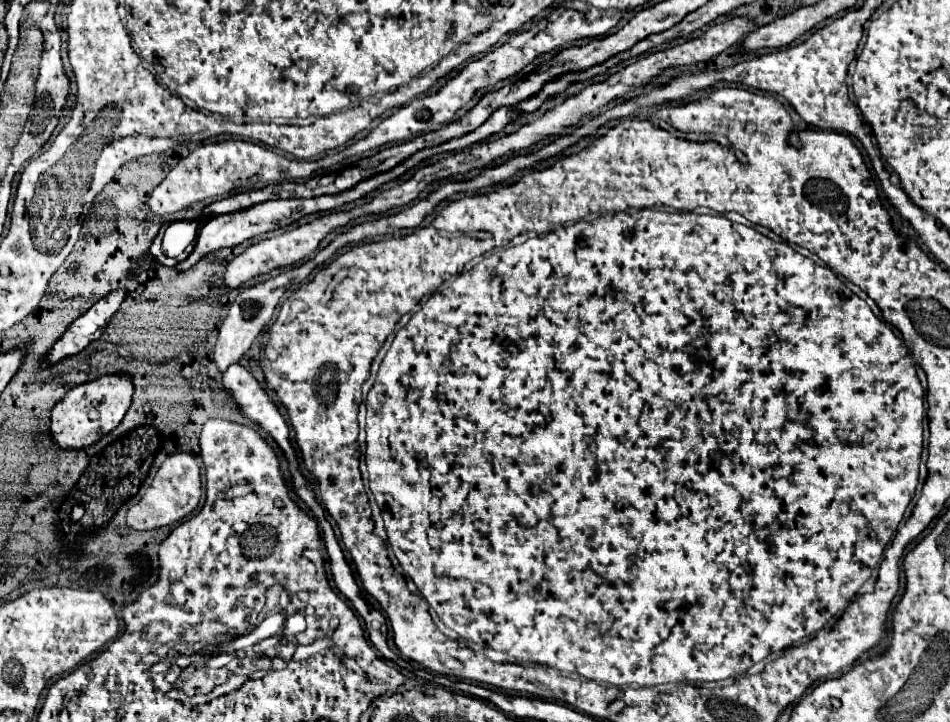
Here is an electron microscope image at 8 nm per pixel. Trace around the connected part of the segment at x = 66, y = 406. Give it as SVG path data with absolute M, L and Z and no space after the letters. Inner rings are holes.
M120 371L120 373L112 373L112 375L100 375L94 381L72 387L64 395L64 399L60 399L56 403L56 407L52 409L50 433L52 433L54 441L64 449L80 449L80 447L86 447L86 445L92 445L94 441L98 441L100 435L110 433L122 421L124 413L128 411L128 407L132 403L132 395L134 395L132 381L134 379L130 373ZM92 409L96 409L100 413L98 419L90 419Z

